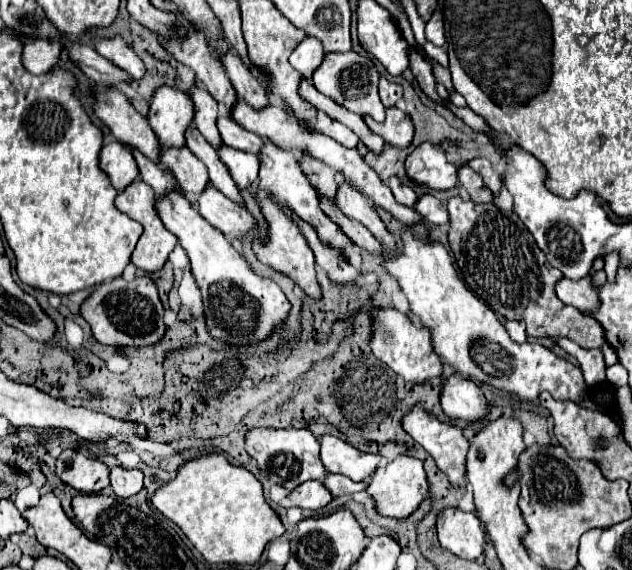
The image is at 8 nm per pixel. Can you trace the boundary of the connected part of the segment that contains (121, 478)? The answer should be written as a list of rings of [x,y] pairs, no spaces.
[[[122,466],[110,468],[110,486],[118,498],[130,498],[142,490],[144,474],[140,470],[126,470]]]

